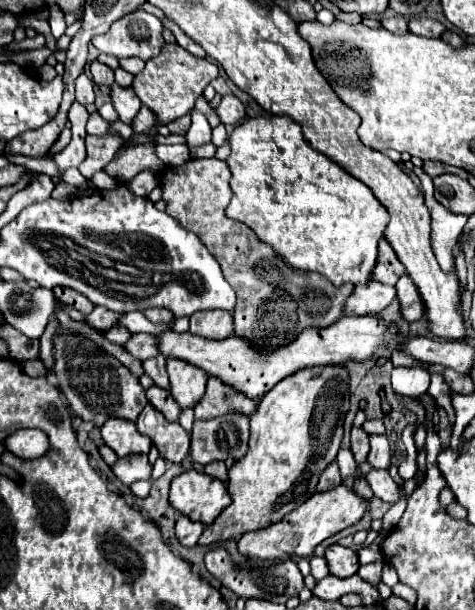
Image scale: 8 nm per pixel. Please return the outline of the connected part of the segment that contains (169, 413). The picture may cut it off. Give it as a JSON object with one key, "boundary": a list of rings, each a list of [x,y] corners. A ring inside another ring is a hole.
{"boundary":[[[151,386],[147,390],[147,400],[151,406],[155,406],[169,422],[179,422],[181,416],[181,408],[177,406],[177,402],[173,402],[173,396],[169,390],[163,390],[159,386]]]}

